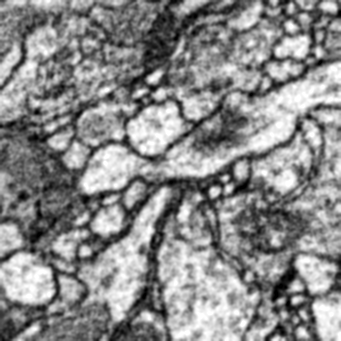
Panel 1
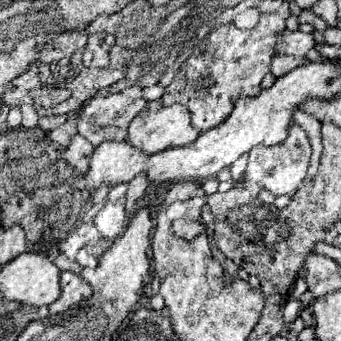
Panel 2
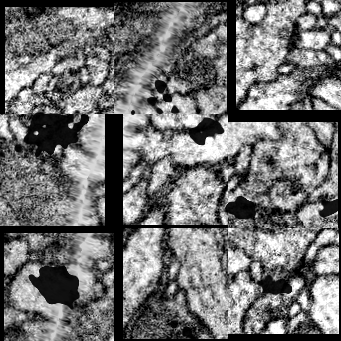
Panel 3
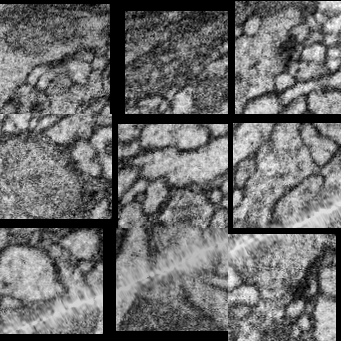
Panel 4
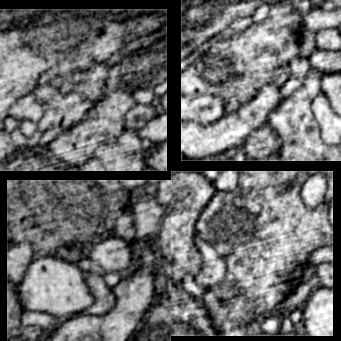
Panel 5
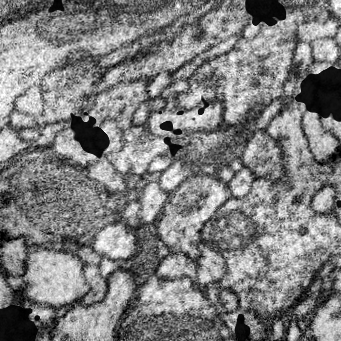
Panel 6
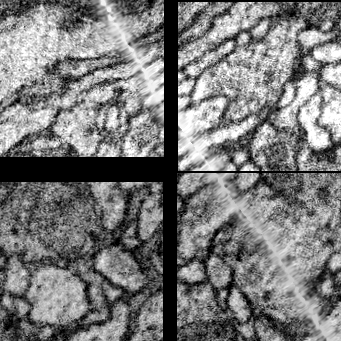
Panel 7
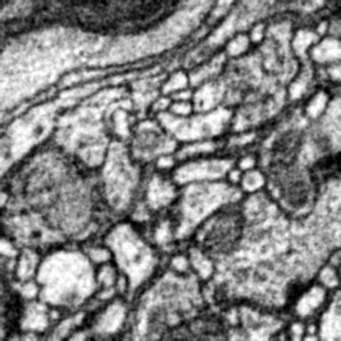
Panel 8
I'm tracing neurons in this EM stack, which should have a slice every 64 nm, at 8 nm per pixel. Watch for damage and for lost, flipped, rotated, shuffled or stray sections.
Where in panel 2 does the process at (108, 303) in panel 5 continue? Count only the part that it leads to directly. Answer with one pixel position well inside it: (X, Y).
(74, 289)

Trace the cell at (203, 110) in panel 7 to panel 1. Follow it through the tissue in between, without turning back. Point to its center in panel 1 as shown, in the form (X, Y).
(154, 129)

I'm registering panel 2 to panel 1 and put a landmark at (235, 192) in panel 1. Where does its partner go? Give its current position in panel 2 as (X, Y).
(231, 189)

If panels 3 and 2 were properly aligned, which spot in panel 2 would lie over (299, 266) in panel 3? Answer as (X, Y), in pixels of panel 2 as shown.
(299, 283)

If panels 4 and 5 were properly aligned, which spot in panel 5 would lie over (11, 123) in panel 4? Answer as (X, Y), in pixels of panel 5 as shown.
(14, 138)

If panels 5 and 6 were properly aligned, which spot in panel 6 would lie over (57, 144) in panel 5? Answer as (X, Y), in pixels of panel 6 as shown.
(57, 142)

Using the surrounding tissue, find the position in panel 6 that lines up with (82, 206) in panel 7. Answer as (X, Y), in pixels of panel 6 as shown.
(89, 190)

